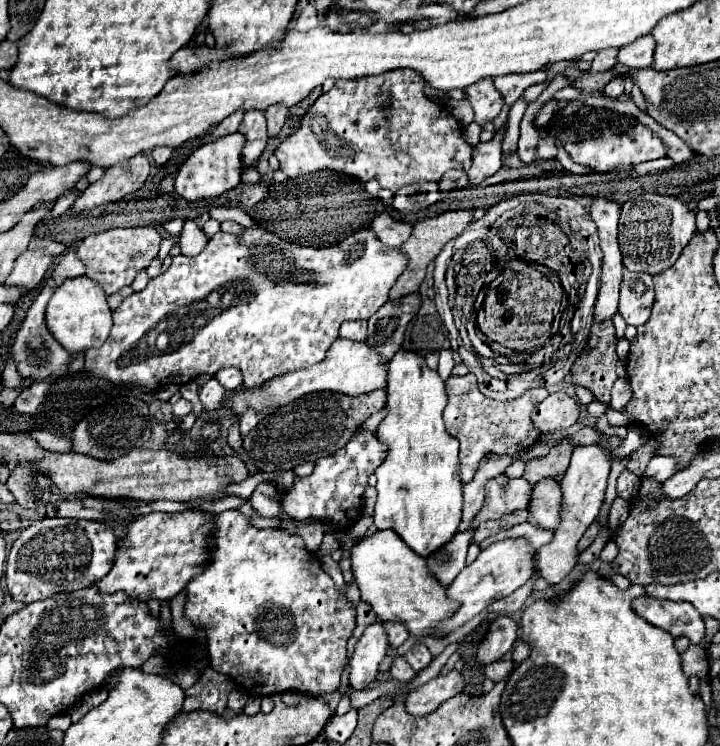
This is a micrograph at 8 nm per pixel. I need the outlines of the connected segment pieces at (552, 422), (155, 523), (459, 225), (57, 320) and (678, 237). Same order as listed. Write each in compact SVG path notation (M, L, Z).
M554 392L544 402L540 402L540 406L534 408L532 424L536 426L536 430L546 434L570 428L572 424L576 424L578 416L580 416L578 402L566 392Z
M200 510L188 512L152 512L138 516L128 524L128 536L120 540L114 556L112 570L96 582L100 594L126 592L134 600L172 600L180 594L186 582L196 576L204 562L208 562L208 542L204 542L204 530L208 530L208 514Z
M454 210L454 212L444 212L444 214L440 214L440 216L434 216L434 218L426 218L426 220L422 220L422 222L416 222L414 228L412 228L410 238L400 246L400 252L408 258L408 266L406 266L408 270L404 270L402 276L396 280L396 284L394 284L392 290L390 290L390 298L388 298L388 300L394 302L394 300L398 300L398 298L402 298L402 296L408 296L408 294L412 294L412 292L418 292L418 286L420 286L420 282L424 280L428 262L434 260L434 258L440 254L442 246L444 246L448 240L456 238L472 220L474 220L474 218L472 218L472 210Z
M88 276L66 278L58 286L46 306L46 326L50 334L64 346L68 352L84 352L88 348L100 348L112 328L112 312L106 304L106 294L96 282Z
M638 194L638 198L632 198L624 202L622 212L620 212L620 226L618 226L618 242L622 250L622 262L628 270L632 272L648 272L648 274L658 274L672 266L676 258L680 256L682 248L690 242L692 234L696 232L696 212L688 208L688 202L680 200L678 196L666 196L666 194Z

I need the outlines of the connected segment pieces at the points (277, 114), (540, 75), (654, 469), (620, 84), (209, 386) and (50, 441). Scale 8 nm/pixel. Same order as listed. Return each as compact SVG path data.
M272 104L266 110L266 120L268 120L268 136L276 136L288 116L288 106L284 104Z
M536 71L525 74L508 74L508 76L494 76L494 88L506 98L508 106L516 102L516 98L532 84L538 84L546 81L548 78L546 71Z
M658 456L658 458L650 460L644 476L652 476L654 480L664 482L664 480L672 478L676 472L678 472L678 466L676 466L674 456Z
M618 76L618 78L612 78L612 80L606 84L604 92L606 92L610 98L616 98L616 96L620 96L620 94L624 92L624 80L622 80L620 76Z
M212 376L202 388L200 388L200 402L204 404L204 408L208 410L216 410L224 398L226 390L224 386L218 382L216 376Z
M35 429L26 433L32 439L36 440L39 445L52 452L74 452L72 443L67 438L60 438L60 436L51 433L45 429Z

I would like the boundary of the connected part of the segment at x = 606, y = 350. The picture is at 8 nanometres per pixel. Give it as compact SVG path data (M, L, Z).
M594 320L592 330L590 330L590 338L588 338L582 354L576 358L576 362L574 362L574 366L568 374L568 382L572 386L588 388L596 396L596 400L600 400L604 404L610 402L610 390L612 390L614 382L618 380L616 342L618 342L618 338L616 338L616 332L614 332L614 324L610 320L604 320L604 322Z

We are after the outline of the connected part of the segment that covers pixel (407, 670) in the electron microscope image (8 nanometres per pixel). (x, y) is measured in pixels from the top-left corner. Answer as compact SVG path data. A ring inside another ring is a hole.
M396 656L396 658L392 660L390 674L392 674L392 678L396 678L396 680L400 680L400 682L406 682L406 680L410 680L410 678L416 676L416 672L408 666L408 662L404 660L404 656Z

